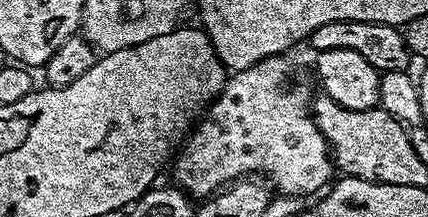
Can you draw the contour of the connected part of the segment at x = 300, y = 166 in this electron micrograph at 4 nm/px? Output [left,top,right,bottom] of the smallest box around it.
[173,55,332,199]

